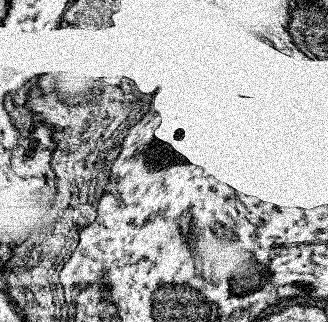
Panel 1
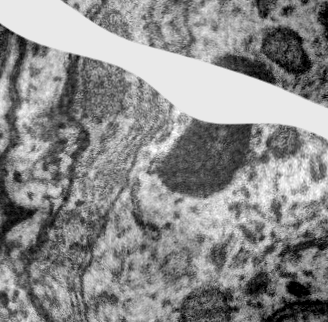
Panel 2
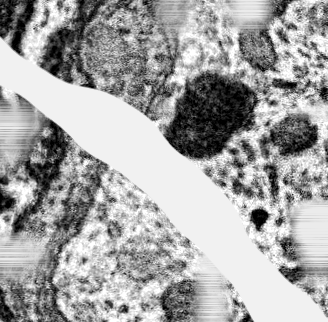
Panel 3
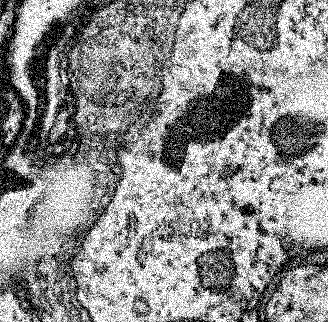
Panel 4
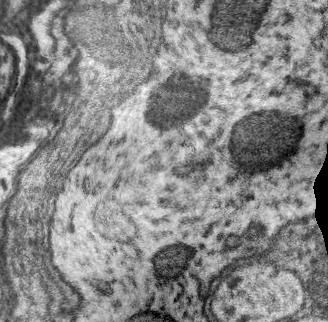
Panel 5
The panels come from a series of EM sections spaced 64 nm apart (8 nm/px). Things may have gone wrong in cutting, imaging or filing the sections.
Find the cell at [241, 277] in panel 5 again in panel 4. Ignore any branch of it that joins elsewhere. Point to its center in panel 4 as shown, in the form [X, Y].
[308, 297]

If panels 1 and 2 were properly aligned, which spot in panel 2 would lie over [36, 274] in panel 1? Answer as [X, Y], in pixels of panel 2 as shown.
[53, 280]

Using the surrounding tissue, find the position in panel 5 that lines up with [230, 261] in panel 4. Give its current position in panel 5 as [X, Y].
[180, 260]

